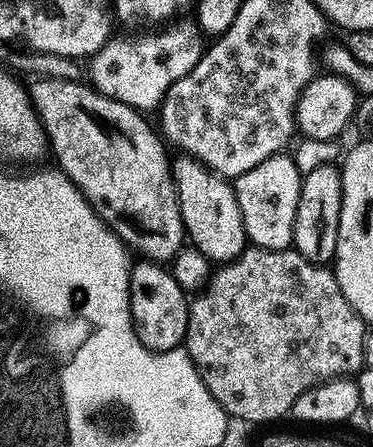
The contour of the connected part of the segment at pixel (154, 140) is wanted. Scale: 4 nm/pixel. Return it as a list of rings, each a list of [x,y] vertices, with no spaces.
[[[39,78],[30,85],[31,101],[47,132],[50,151],[59,159],[64,176],[75,183],[79,193],[103,219],[103,223],[123,241],[132,253],[156,262],[171,262],[185,247],[183,219],[179,209],[179,193],[171,176],[171,160],[160,133],[147,125],[142,111],[102,96],[79,80]]]

